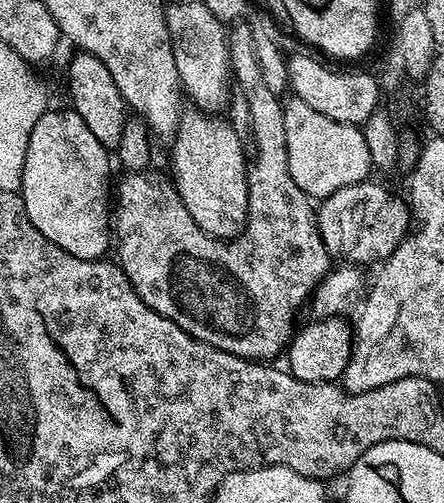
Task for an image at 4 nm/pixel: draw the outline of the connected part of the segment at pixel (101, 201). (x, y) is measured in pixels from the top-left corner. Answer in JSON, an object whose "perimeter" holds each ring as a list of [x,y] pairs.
{"perimeter":[[[50,108],[31,127],[19,190],[27,207],[27,219],[48,241],[79,259],[95,261],[111,249],[109,157],[111,161],[110,150],[95,139],[72,108]]]}

